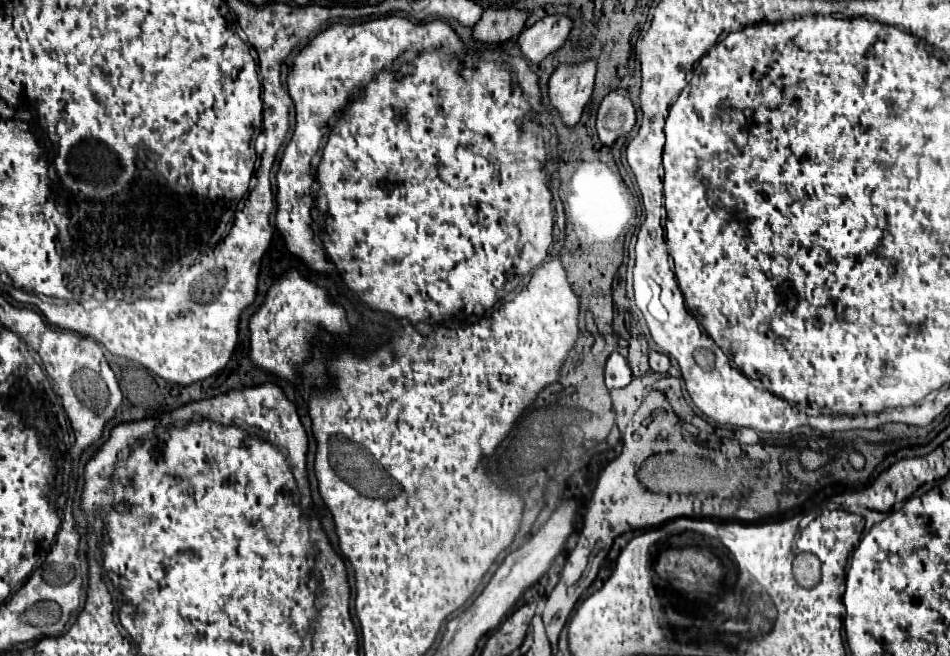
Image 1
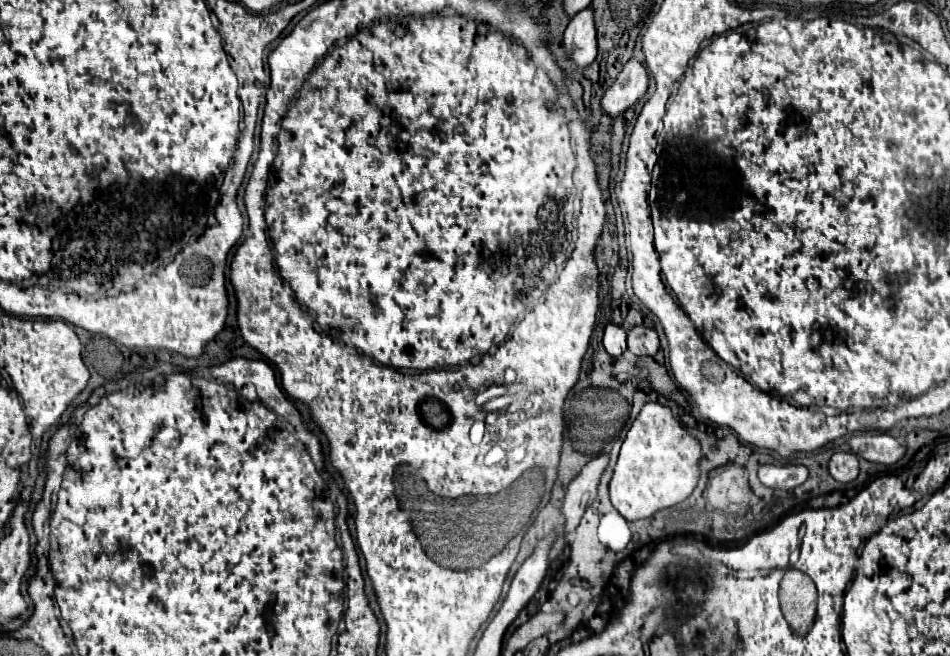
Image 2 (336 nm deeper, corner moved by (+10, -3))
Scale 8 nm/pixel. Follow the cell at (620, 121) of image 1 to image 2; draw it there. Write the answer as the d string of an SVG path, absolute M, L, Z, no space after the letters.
M630 60L624 64L624 70L618 74L614 84L604 92L600 106L610 118L618 118L628 108L632 108L638 98L648 90L648 72L638 60Z

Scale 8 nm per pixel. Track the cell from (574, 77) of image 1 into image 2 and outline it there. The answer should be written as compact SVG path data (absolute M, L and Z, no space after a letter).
M592 8L582 10L570 20L564 32L564 50L576 68L586 68L596 58L596 28Z

